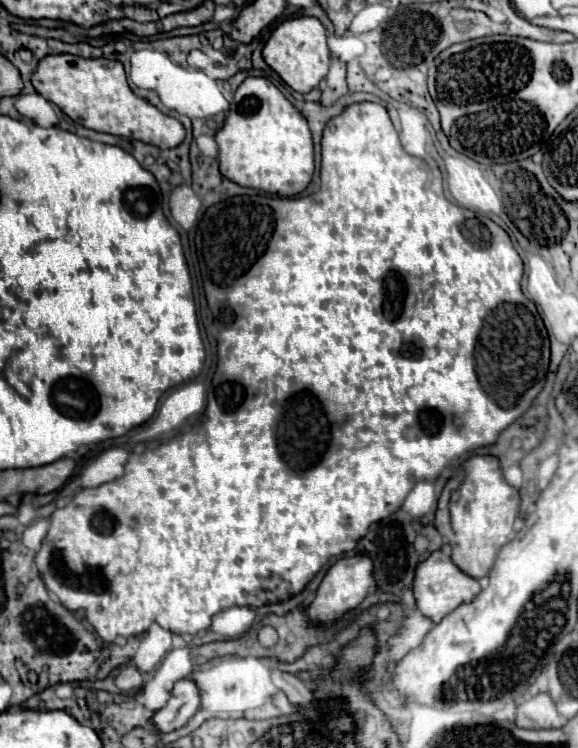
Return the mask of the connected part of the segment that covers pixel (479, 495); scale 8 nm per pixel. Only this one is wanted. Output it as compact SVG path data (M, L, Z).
M471 456L467 460L465 482L451 494L449 506L451 526L455 532L451 558L461 572L477 580L489 574L499 548L513 536L513 522L519 516L519 502L519 492L505 482L493 456Z

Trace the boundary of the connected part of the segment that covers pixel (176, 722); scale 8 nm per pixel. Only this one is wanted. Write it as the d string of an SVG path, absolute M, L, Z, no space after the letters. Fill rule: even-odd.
M179 680L173 690L171 690L171 698L167 700L167 704L157 710L151 718L153 726L159 732L173 732L181 726L185 726L193 714L199 710L199 688L195 686L193 680Z

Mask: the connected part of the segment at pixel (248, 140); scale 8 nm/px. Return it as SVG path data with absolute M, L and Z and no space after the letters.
M247 78L235 92L231 108L227 112L225 126L215 136L219 144L219 168L221 174L235 184L257 188L269 194L279 196L297 196L301 194L315 172L315 152L313 152L313 136L307 124L307 118L281 94L277 86L273 86L265 78Z

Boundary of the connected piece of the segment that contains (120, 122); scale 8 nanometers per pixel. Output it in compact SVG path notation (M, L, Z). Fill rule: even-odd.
M73 54L45 56L31 82L41 96L57 104L73 122L85 128L135 138L157 148L175 148L185 138L185 128L177 118L163 114L145 98L135 96L119 60L81 58Z

